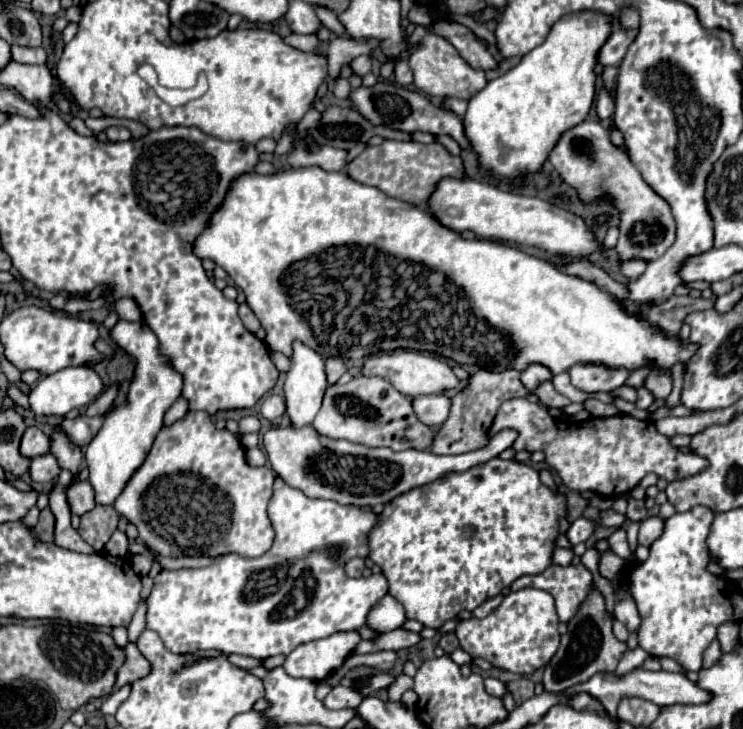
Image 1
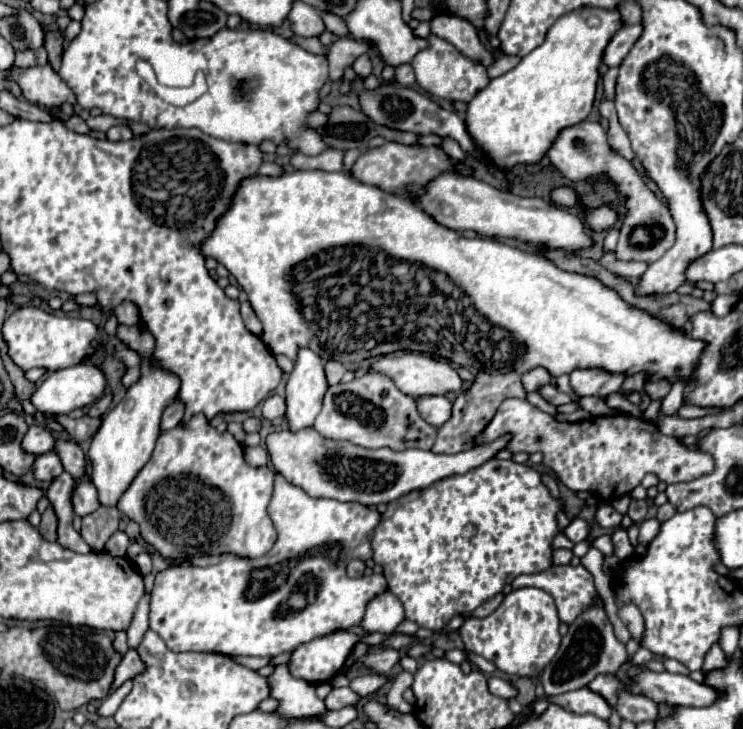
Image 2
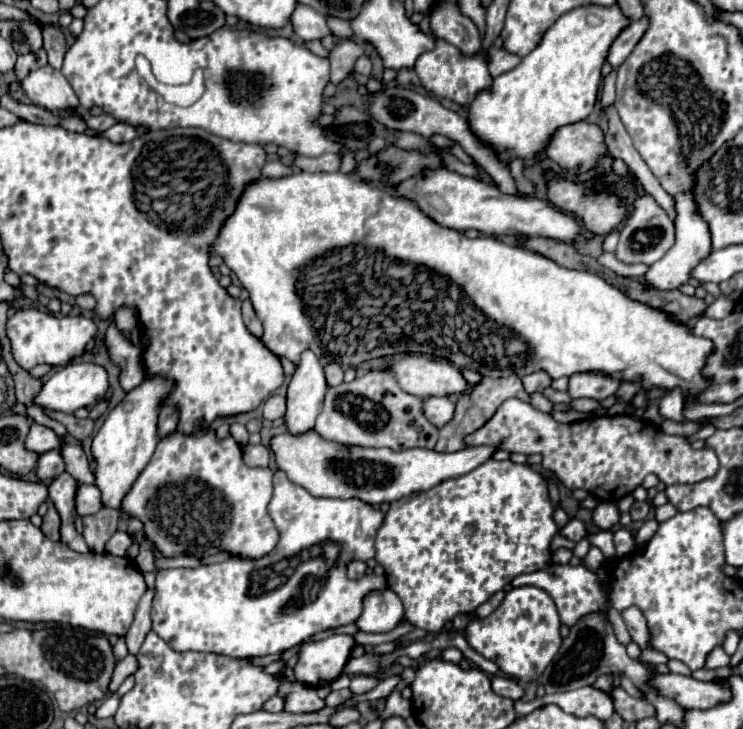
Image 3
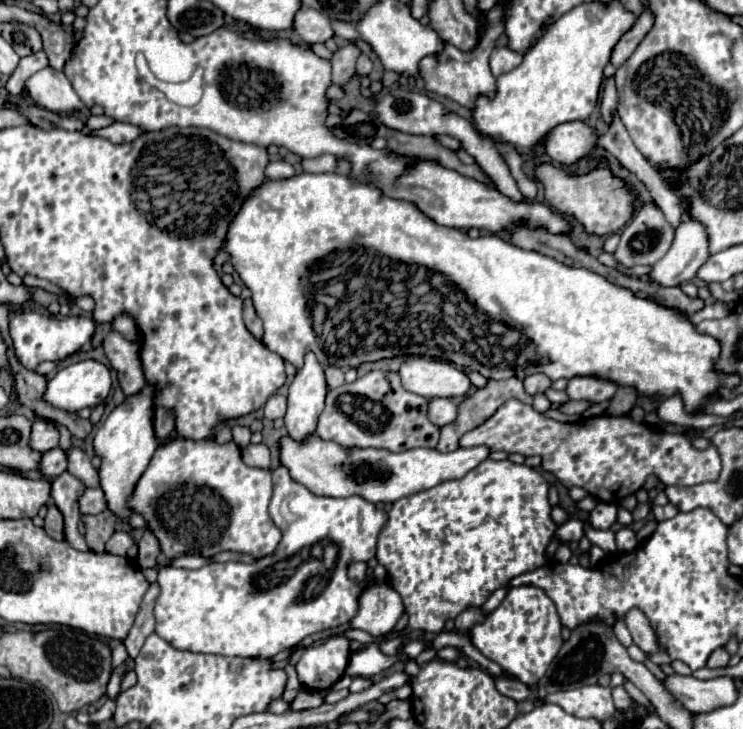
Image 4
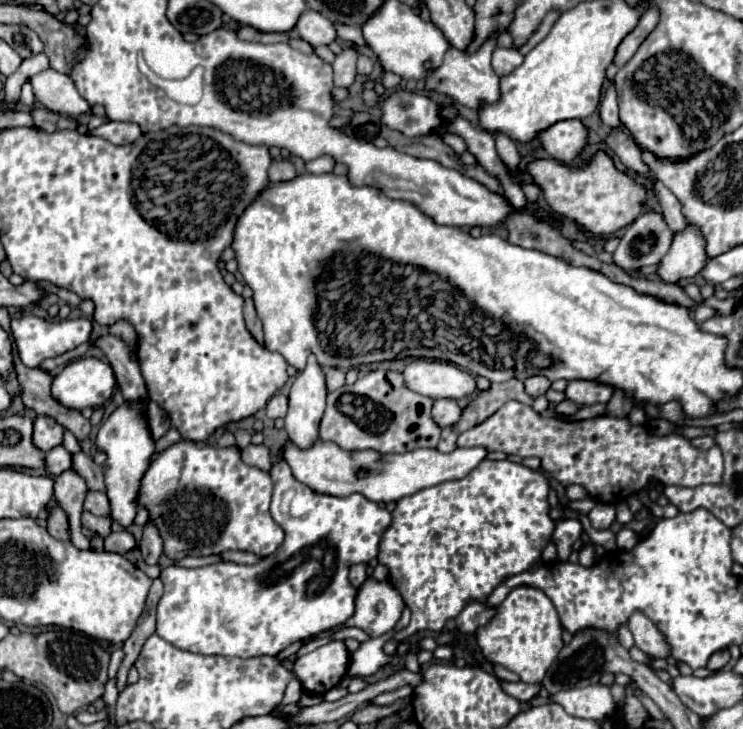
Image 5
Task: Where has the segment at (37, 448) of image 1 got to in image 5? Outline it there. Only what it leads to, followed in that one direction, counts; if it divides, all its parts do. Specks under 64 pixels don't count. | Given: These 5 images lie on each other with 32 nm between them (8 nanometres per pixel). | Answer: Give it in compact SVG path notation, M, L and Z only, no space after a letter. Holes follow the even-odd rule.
M38 416L34 422L34 444L48 452L50 448L62 444L64 428L52 416Z

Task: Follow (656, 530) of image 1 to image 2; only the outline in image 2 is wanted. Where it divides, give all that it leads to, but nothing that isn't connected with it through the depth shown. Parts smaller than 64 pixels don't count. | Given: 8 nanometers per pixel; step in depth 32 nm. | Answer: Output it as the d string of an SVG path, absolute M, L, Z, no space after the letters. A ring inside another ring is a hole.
M656 518L644 520L644 522L640 524L640 534L638 534L638 542L640 542L640 544L650 544L650 542L654 540L654 536L656 536L658 528L660 528L660 522L658 522Z

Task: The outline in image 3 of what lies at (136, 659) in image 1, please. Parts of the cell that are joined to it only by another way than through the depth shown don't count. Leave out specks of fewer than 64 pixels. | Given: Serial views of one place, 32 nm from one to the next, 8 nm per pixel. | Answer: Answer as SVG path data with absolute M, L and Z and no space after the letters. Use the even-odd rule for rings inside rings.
M128 654L128 656L114 668L112 682L110 682L110 686L108 686L110 694L114 694L114 692L118 690L118 686L124 682L124 678L126 678L128 674L134 674L134 672L136 672L136 656Z

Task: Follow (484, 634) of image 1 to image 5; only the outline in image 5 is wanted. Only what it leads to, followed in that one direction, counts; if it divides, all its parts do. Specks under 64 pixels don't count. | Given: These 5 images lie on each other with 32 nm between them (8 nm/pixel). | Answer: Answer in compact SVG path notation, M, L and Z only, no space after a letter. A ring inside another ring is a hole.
M514 588L498 606L500 616L476 632L476 640L486 660L500 664L520 676L522 682L542 682L546 670L562 650L562 626L552 600L538 588Z

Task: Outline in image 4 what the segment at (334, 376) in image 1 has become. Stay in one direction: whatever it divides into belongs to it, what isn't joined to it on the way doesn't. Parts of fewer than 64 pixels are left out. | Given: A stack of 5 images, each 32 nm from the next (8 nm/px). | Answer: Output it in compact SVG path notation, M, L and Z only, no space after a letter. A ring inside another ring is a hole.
M328 366L326 368L326 382L328 382L328 388L330 390L342 386L344 384L344 370L340 370L336 366Z

